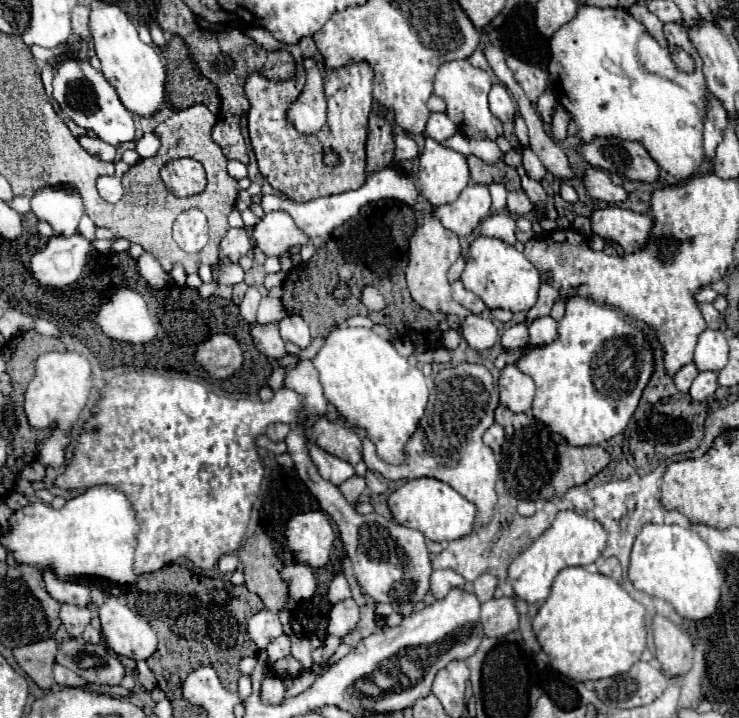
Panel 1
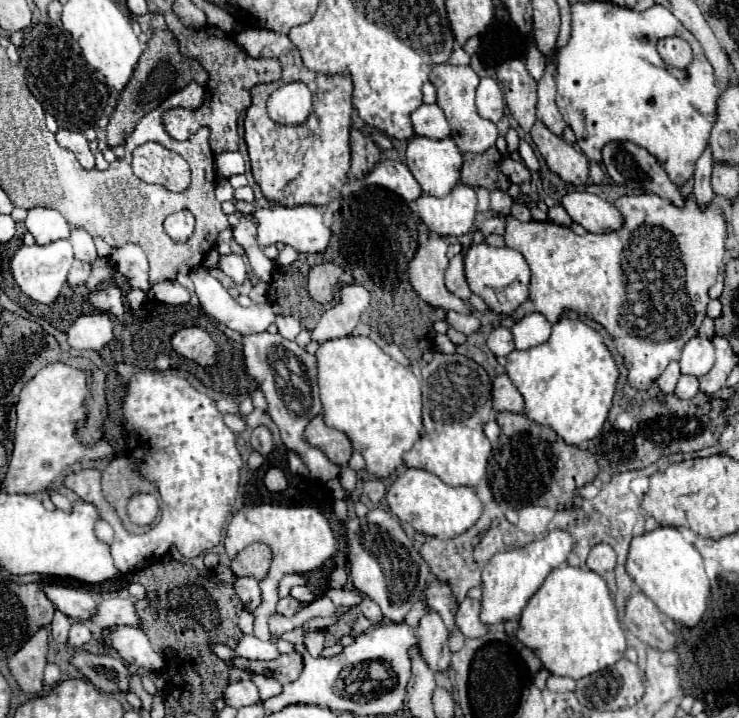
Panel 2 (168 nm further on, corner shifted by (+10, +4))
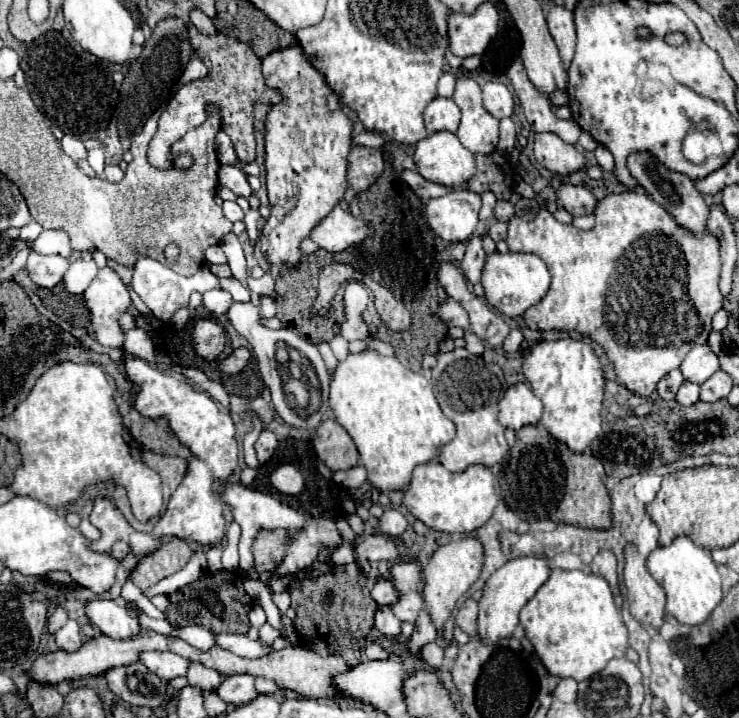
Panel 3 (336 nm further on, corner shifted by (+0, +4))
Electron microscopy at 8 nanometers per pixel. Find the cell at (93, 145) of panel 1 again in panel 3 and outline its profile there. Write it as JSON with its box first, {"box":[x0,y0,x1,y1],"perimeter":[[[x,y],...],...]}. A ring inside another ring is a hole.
{"box":[60,135,96,177],"perimeter":[[[64,135],[60,143],[62,143],[62,151],[64,151],[66,155],[70,155],[70,157],[78,163],[78,167],[80,167],[88,177],[94,177],[94,175],[96,175],[94,169],[92,169],[92,167],[88,165],[88,161],[86,161],[88,151],[86,151],[86,147],[82,145],[80,139],[76,139],[76,137],[72,137],[72,135]]]}

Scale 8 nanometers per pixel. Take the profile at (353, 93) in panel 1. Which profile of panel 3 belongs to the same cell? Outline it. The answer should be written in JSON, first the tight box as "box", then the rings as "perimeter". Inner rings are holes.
{"box":[260,45,352,267],"perimeter":[[[298,45],[270,53],[262,59],[262,73],[268,87],[282,91],[282,103],[274,105],[266,117],[266,185],[272,213],[260,233],[260,249],[270,265],[294,267],[302,259],[300,243],[308,239],[316,223],[324,219],[344,197],[348,187],[346,167],[352,147],[352,121],[342,113],[340,97],[326,85],[326,79],[304,57]]]}

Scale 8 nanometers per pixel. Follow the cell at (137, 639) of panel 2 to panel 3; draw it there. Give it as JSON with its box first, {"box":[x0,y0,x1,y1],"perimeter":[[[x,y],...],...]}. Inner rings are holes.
{"box":[140,651,190,681],"perimeter":[[[150,651],[150,653],[142,653],[140,661],[152,671],[156,673],[160,679],[170,681],[174,677],[186,675],[188,673],[188,665],[190,661],[172,653],[172,651]]]}

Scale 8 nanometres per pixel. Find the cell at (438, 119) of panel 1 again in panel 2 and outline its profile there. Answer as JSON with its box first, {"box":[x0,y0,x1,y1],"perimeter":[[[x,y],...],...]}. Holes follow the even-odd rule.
{"box":[412,105,450,139],"perimeter":[[[420,105],[412,113],[412,125],[416,135],[430,139],[446,139],[450,135],[450,125],[442,113],[442,109],[434,105]]]}

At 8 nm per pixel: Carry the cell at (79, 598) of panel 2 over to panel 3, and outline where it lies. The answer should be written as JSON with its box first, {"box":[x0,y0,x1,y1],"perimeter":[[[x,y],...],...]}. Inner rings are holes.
{"box":[86,599,142,639],"perimeter":[[[112,599],[88,601],[86,615],[94,627],[112,639],[134,639],[142,629],[140,623]]]}

